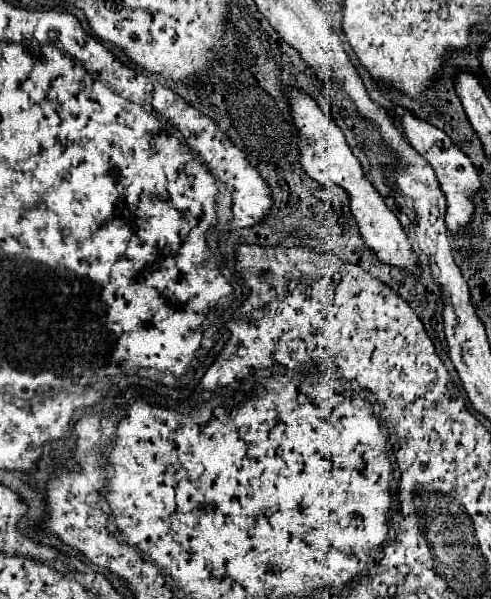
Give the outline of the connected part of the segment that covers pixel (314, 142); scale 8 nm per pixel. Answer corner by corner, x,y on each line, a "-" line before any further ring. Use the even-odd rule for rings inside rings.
294,89
294,91
288,91
288,97
290,97
290,113
294,117
296,127
300,129
300,163
302,163
304,171
322,185
332,181
332,183
342,185
348,191
350,209
352,209
352,215
354,215
354,219
358,223
362,239
364,239
366,247
370,247
378,255
380,261
402,267
402,269
406,269
410,273
416,273
418,259
410,249
408,237
402,231
400,221
384,205
384,199
372,187
372,183
364,177
360,161
352,155
348,143
344,141
342,131
336,127
334,121
326,121
326,117
318,109
316,101
310,99
306,93
300,93
300,91

